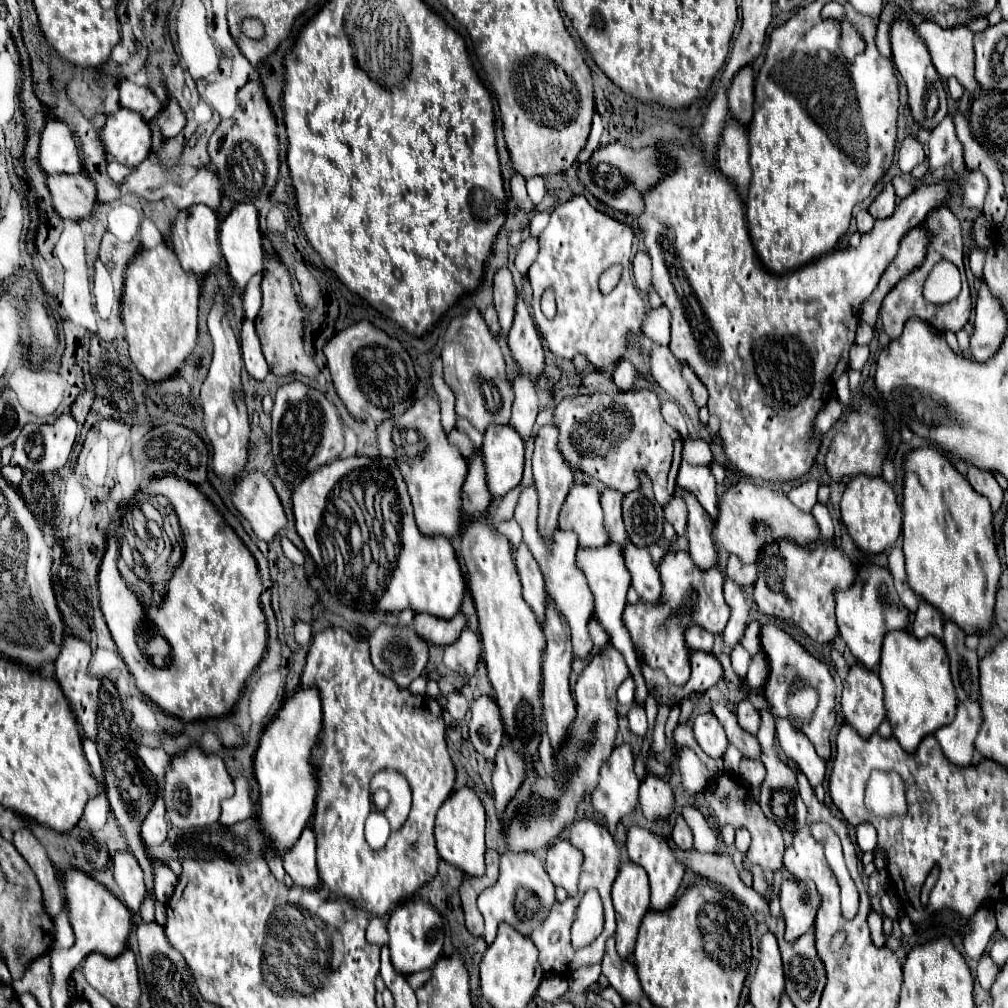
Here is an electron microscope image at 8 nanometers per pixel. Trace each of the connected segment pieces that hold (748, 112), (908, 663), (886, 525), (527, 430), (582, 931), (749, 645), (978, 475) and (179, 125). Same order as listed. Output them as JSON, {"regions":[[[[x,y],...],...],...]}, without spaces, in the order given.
{"regions":[[[[749,65],[735,75],[729,87],[729,111],[737,123],[749,125],[753,117],[753,71]]],[[[889,631],[883,641],[879,677],[885,687],[887,719],[895,739],[907,753],[915,753],[923,735],[931,735],[955,719],[957,695],[949,673],[947,653],[939,639],[915,639],[907,631]]],[[[865,473],[855,475],[845,487],[845,493],[841,499],[841,515],[843,515],[843,525],[847,527],[851,539],[867,555],[877,555],[893,547],[895,541],[899,539],[903,513],[891,485],[881,475],[877,477],[865,475]]],[[[519,375],[513,381],[513,391],[515,391],[515,401],[513,401],[511,425],[519,431],[519,435],[527,443],[531,437],[531,427],[533,427],[537,411],[539,411],[537,383],[525,375]]],[[[594,889],[586,891],[582,903],[577,911],[575,919],[575,933],[573,933],[573,945],[575,949],[589,945],[599,933],[603,931],[603,903],[601,897]]],[[[753,621],[747,625],[747,631],[745,631],[745,637],[743,637],[743,647],[749,651],[749,653],[755,653],[757,647],[759,647],[759,623]]],[[[969,465],[967,479],[969,479],[971,487],[973,487],[979,495],[983,495],[983,497],[989,499],[993,513],[997,513],[999,507],[1001,507],[1001,503],[1003,503],[1003,489],[997,485],[993,473],[983,471],[983,469],[977,469],[975,465]]],[[[171,97],[167,109],[157,119],[159,119],[159,127],[161,127],[161,133],[163,133],[163,139],[175,137],[185,127],[185,123],[187,123],[185,111],[179,107],[175,97]]]]}

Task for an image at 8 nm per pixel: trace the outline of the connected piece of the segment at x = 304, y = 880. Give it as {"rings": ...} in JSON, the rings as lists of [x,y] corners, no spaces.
{"rings":[[[305,827],[299,841],[283,853],[283,867],[295,881],[305,889],[319,887],[319,873],[315,867],[315,833]]]}

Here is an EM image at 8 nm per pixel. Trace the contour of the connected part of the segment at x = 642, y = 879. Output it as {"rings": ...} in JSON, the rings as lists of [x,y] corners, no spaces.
{"rings":[[[633,861],[621,865],[613,883],[613,905],[617,913],[617,953],[631,959],[637,929],[649,911],[649,879],[643,867]]]}

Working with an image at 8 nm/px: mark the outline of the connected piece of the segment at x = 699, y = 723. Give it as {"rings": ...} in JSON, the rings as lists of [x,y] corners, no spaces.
{"rings":[[[701,713],[701,715],[697,715],[693,731],[695,731],[695,739],[697,739],[699,747],[709,757],[721,759],[725,755],[725,751],[727,751],[725,729],[723,729],[723,725],[719,723],[719,719],[713,713]]]}

